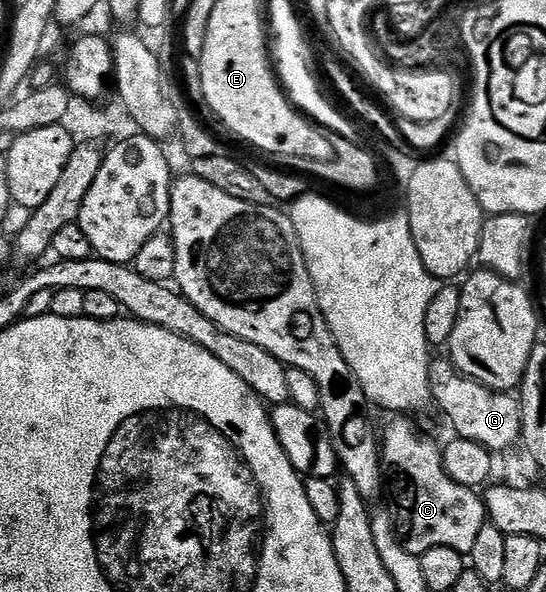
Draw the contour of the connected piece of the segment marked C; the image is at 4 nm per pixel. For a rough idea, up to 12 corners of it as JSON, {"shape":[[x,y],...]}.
{"shape":[[408,417],[379,458],[401,489],[395,529],[418,556],[468,556],[484,497],[447,476]]}

